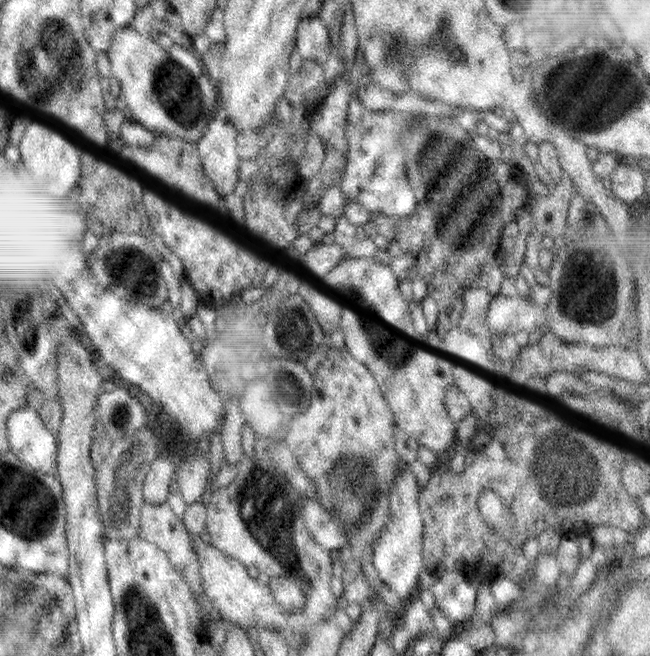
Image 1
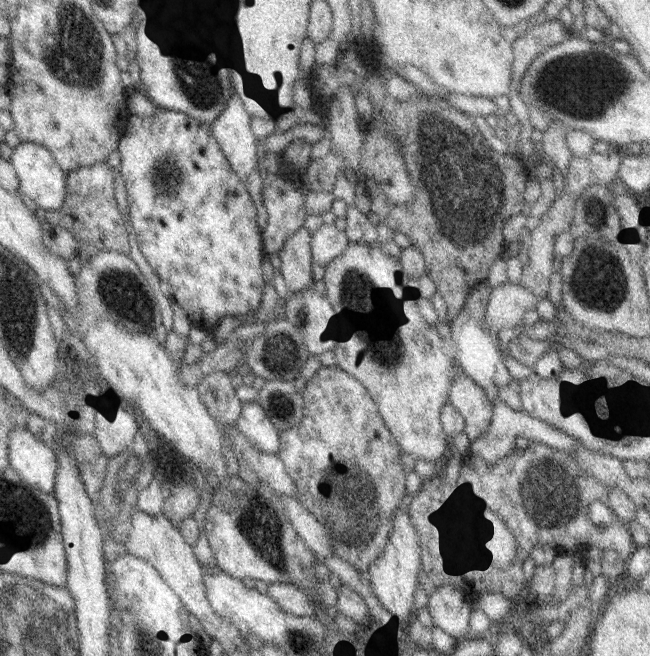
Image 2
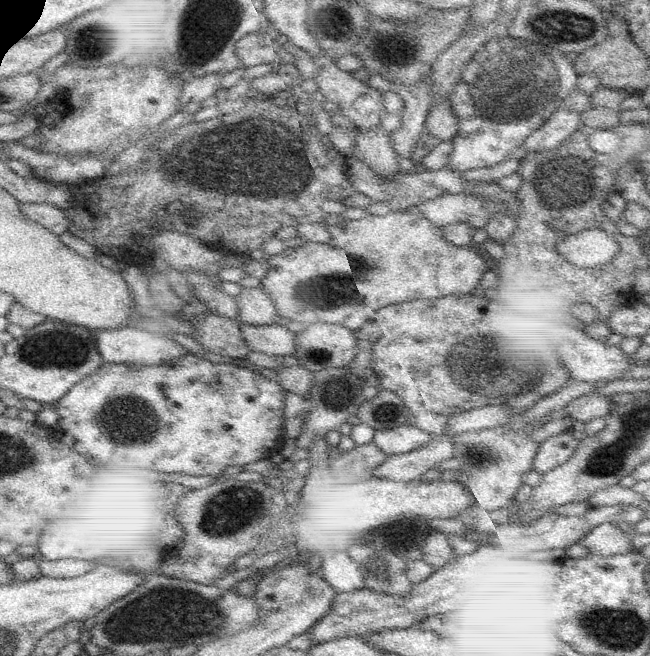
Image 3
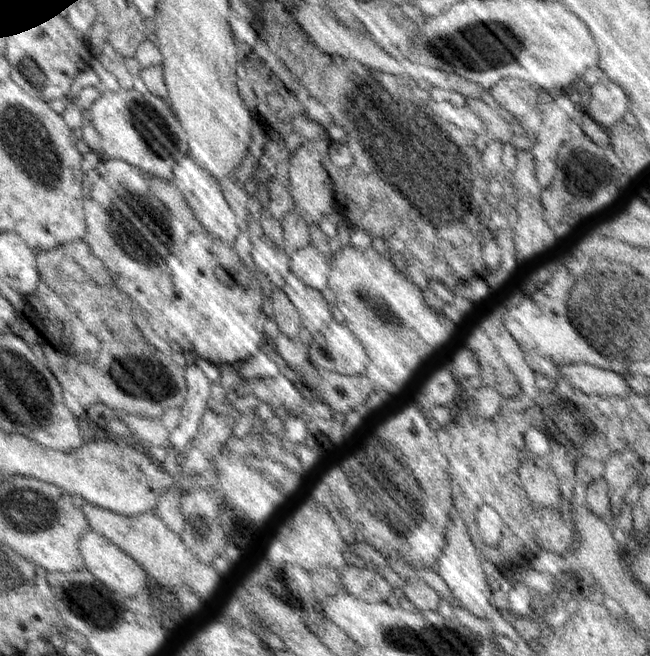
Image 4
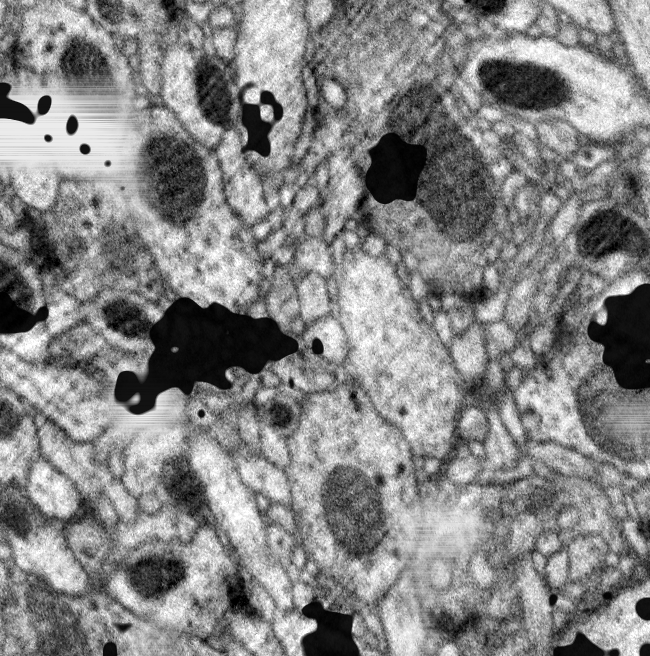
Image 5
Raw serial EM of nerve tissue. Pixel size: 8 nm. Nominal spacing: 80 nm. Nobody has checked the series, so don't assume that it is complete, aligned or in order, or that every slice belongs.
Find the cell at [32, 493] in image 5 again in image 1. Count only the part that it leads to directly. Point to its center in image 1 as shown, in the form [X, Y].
[28, 439]

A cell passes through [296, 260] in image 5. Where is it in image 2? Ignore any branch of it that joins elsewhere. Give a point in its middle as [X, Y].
[328, 241]

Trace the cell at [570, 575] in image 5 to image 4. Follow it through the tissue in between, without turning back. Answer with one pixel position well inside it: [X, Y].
[621, 469]

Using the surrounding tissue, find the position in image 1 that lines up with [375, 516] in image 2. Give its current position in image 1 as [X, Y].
[381, 506]

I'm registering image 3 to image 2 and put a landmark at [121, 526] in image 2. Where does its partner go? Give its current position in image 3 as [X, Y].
[428, 606]

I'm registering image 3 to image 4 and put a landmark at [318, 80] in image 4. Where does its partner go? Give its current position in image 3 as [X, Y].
[126, 189]

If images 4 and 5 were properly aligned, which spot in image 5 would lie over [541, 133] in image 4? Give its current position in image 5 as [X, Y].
[576, 181]

